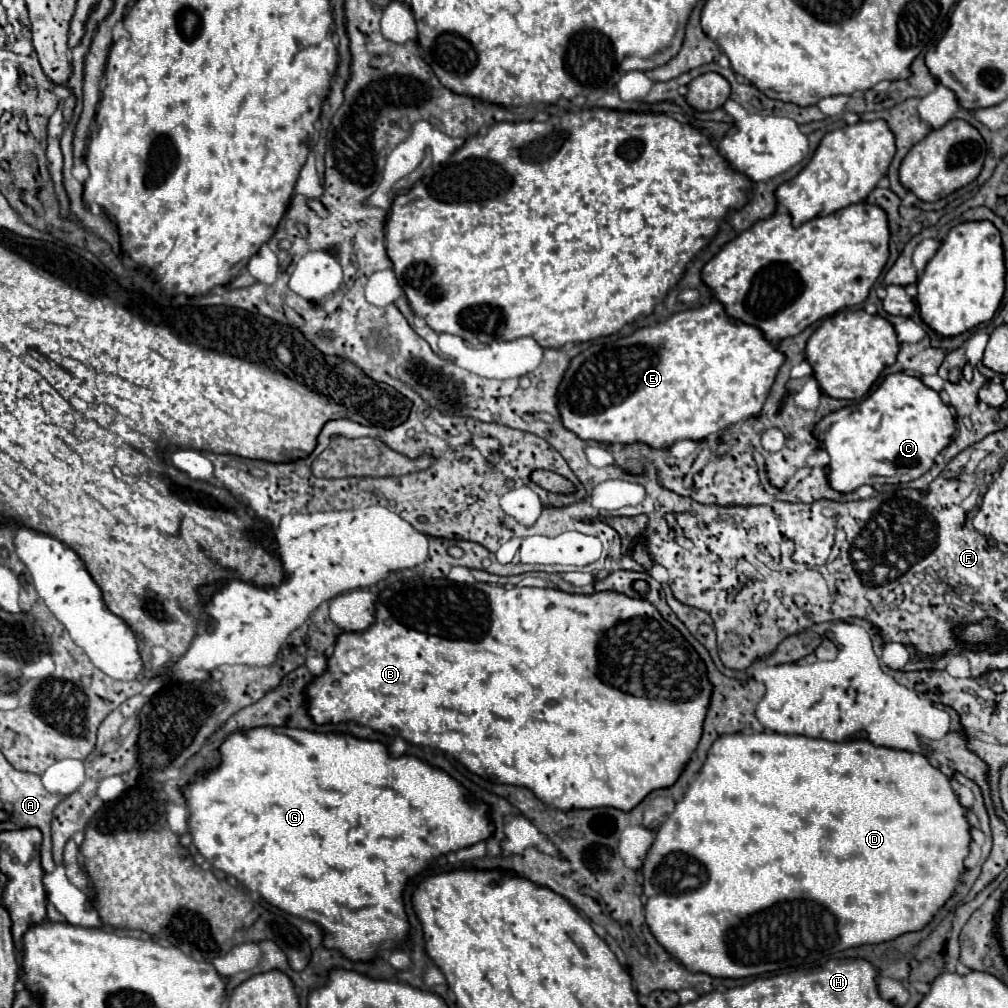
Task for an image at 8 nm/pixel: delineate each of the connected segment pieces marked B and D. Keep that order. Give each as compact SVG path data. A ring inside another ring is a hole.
M400 577L388 583L376 595L374 623L364 631L344 631L338 635L334 653L328 657L328 667L308 685L308 715L316 725L326 723L356 723L368 725L374 731L390 737L402 737L414 745L440 749L458 759L474 775L498 783L528 787L540 801L554 809L594 809L616 807L622 811L634 809L650 791L674 785L684 761L696 751L702 723L708 711L712 685L706 677L706 667L692 645L674 629L646 599L634 599L618 591L602 591L592 595L572 595L560 589L536 587L500 587L488 583L460 585L448 579Z
M780 733L722 735L710 747L698 777L654 833L654 843L640 867L642 893L646 897L644 915L656 941L692 973L740 979L762 973L808 971L824 965L838 951L866 943L884 943L928 925L954 893L958 879L964 873L964 857L968 851L970 825L966 809L954 795L950 779L940 769L932 767L920 753L874 747L870 741L862 739L834 742Z

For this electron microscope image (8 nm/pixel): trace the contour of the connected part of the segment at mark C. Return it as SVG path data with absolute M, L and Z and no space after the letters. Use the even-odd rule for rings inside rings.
M892 373L884 377L884 381L854 407L844 407L828 417L824 417L816 425L816 437L820 437L822 447L830 453L828 465L828 479L830 485L840 493L850 493L862 485L884 485L884 483L908 483L924 475L932 465L936 455L948 447L952 435L956 431L956 419L950 407L940 399L940 393L926 387L922 379L906 375L906 373Z

